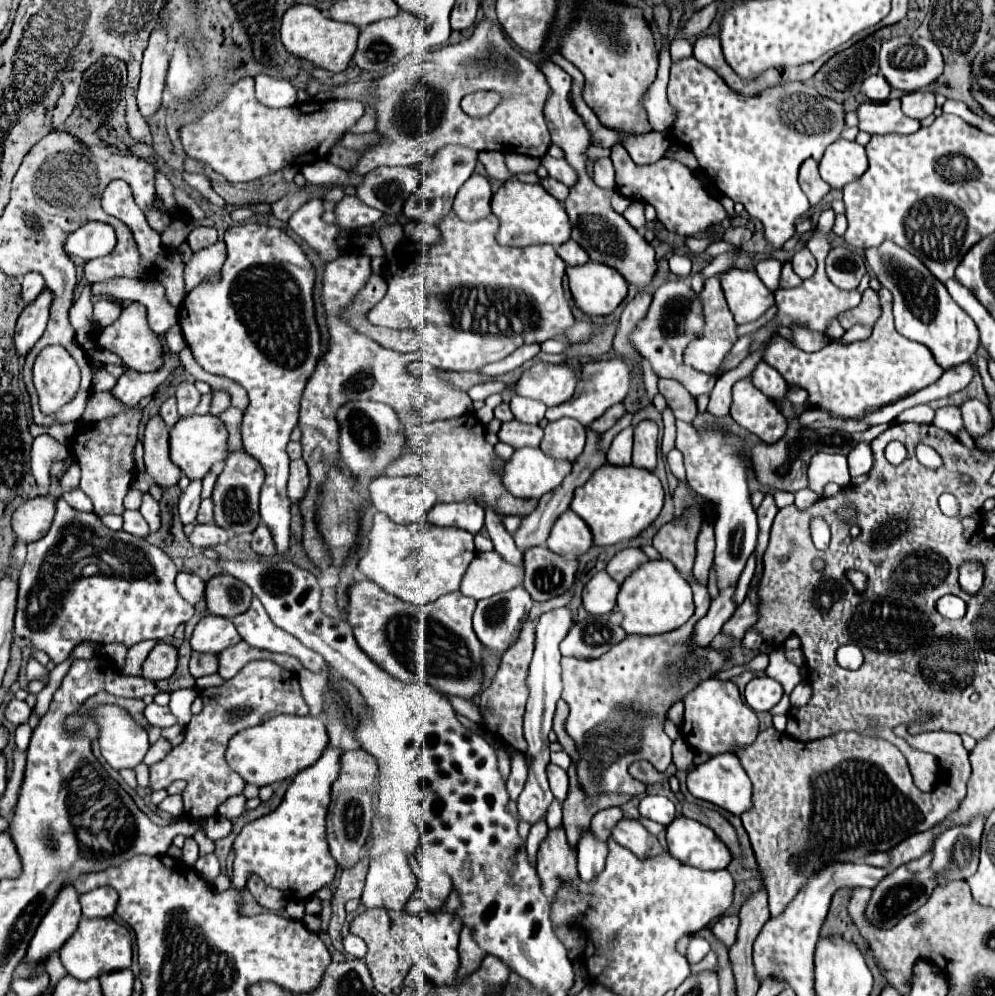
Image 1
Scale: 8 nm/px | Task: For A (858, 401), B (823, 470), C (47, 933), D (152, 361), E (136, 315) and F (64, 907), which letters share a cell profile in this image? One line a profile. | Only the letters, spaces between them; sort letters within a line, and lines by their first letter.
A
B
C F
D E

